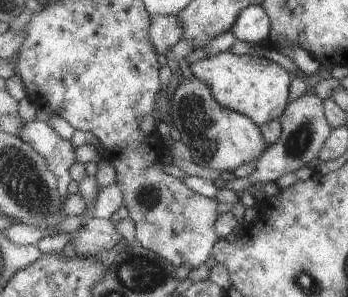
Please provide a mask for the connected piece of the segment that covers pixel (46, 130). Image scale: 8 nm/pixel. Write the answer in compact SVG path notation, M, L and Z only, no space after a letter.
M46 119L24 122L20 137L46 158L47 167L57 177L57 191L65 200L68 195L67 188L71 182L69 168L76 162L71 141L58 135Z

